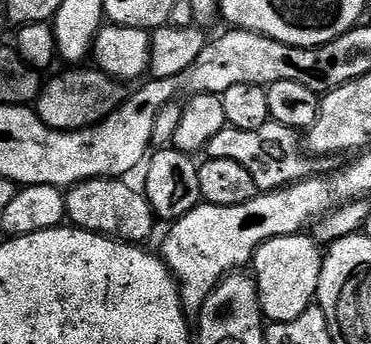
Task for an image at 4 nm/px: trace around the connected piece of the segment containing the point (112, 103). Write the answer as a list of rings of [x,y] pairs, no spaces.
[[[68,69],[65,75],[56,75],[49,83],[47,80],[43,84],[34,110],[48,127],[59,131],[80,131],[83,127],[102,122],[124,102],[126,91],[123,91],[124,87],[117,80],[97,69],[80,70],[84,69]]]

